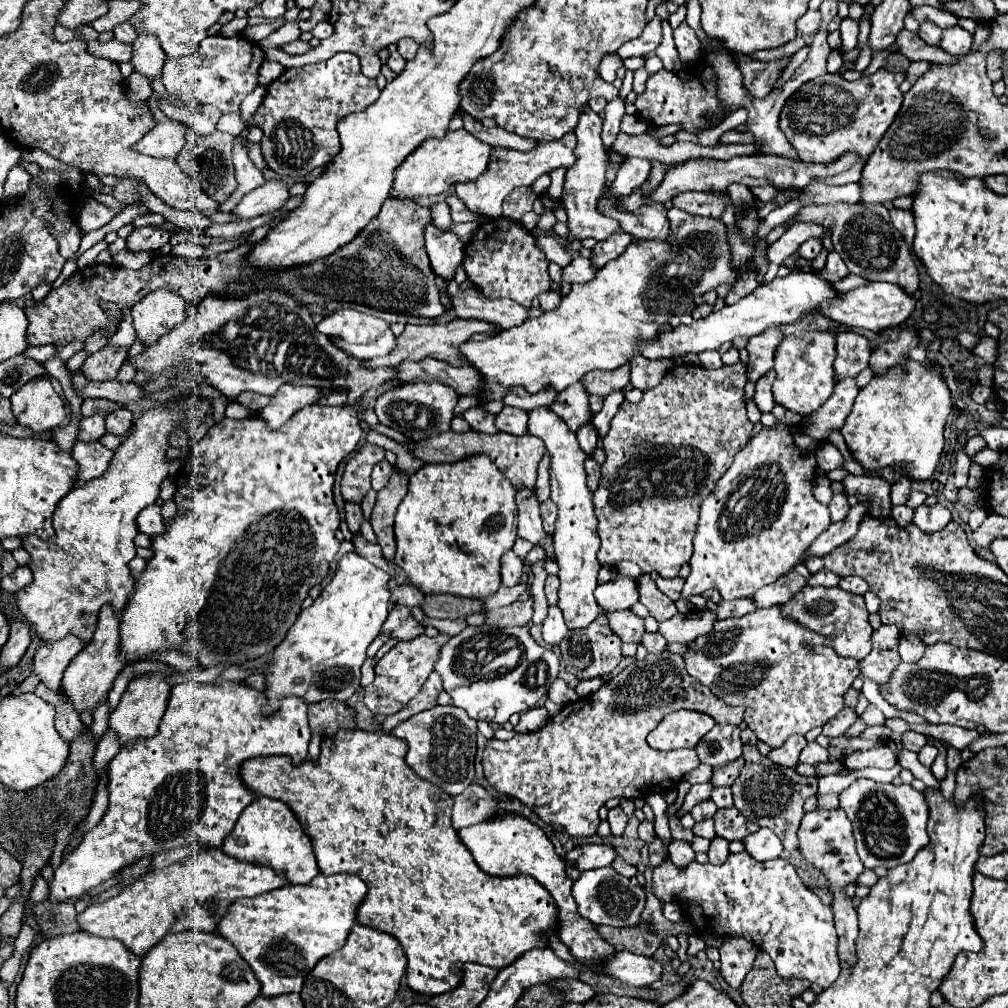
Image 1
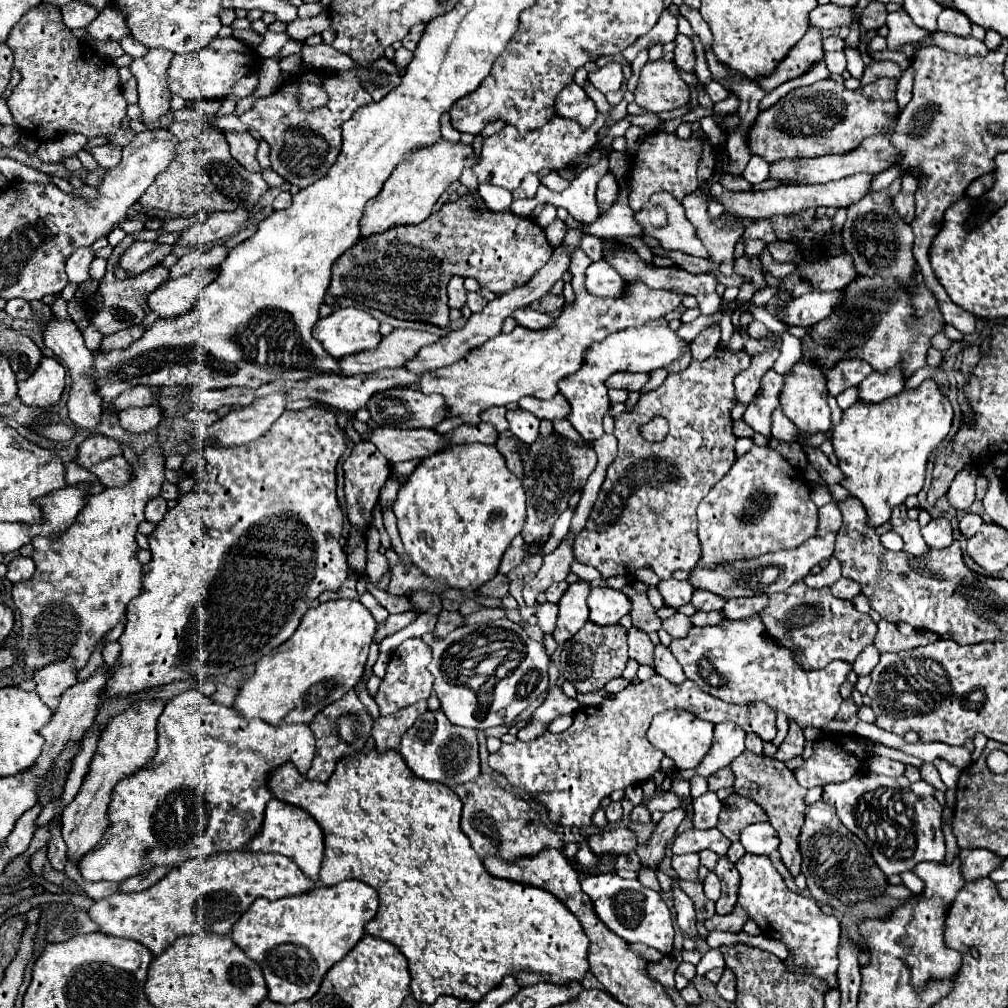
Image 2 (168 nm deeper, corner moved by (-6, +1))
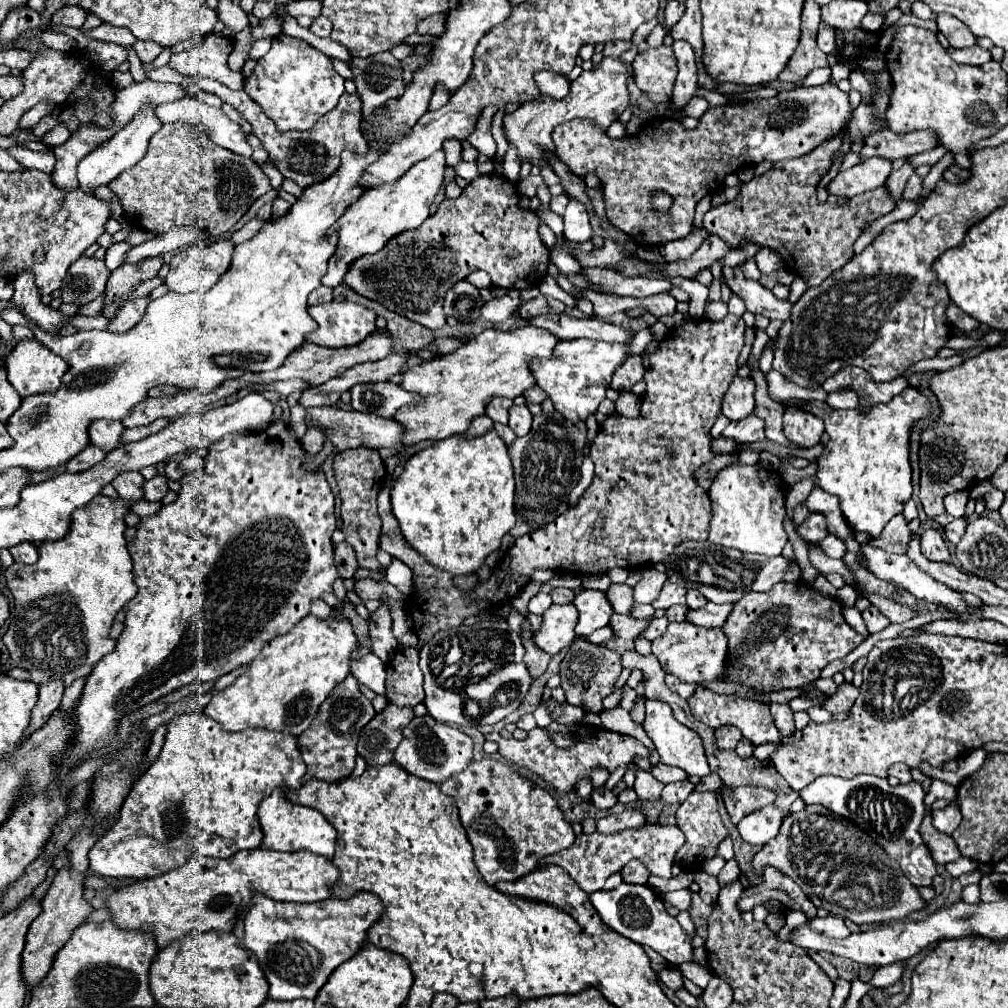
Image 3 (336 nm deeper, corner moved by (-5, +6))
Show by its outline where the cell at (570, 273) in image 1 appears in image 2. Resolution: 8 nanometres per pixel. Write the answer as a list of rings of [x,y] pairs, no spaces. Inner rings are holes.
[[[605,261],[591,263],[587,269],[585,289],[597,297],[623,297],[629,283]]]

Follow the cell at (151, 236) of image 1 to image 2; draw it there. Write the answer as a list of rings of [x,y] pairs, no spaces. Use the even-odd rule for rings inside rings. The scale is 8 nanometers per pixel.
[[[145,241],[145,243],[133,243],[125,255],[119,259],[119,267],[127,273],[143,273],[153,269],[155,265],[159,265],[163,261],[165,255],[171,253],[171,245],[159,245],[153,241]]]

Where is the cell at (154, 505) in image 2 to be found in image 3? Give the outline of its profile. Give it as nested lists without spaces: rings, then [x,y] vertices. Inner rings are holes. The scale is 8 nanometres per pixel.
[[[156,476],[156,478],[144,482],[144,500],[148,500],[148,502],[162,502],[166,492],[168,492],[168,486],[166,486],[164,476]]]

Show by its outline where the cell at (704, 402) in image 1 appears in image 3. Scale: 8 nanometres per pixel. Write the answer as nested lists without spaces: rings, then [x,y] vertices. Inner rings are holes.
[[[728,314],[722,322],[700,318],[690,320],[680,328],[672,328],[670,334],[662,340],[660,350],[650,354],[650,368],[644,374],[646,392],[642,394],[640,418],[630,420],[620,414],[610,414],[600,426],[600,432],[596,434],[594,444],[590,448],[590,458],[596,466],[596,474],[588,490],[578,500],[578,504],[566,510],[554,522],[550,522],[550,526],[534,530],[534,534],[516,538],[514,546],[508,550],[500,566],[492,570],[490,580],[480,582],[472,592],[458,596],[458,588],[452,584],[452,576],[432,566],[426,558],[416,554],[416,550],[412,550],[406,544],[398,520],[394,518],[390,508],[390,488],[384,486],[378,494],[378,514],[382,518],[380,548],[386,550],[390,556],[400,558],[414,572],[414,584],[418,592],[410,596],[407,606],[414,620],[414,630],[420,638],[418,648],[424,642],[428,642],[438,630],[456,628],[462,624],[464,618],[474,616],[480,610],[510,602],[510,598],[514,598],[532,580],[532,572],[536,568],[558,568],[560,572],[576,574],[606,574],[612,568],[640,570],[664,562],[672,554],[674,546],[686,540],[706,540],[710,520],[710,498],[708,492],[698,484],[694,472],[718,456],[712,450],[710,428],[720,416],[722,394],[726,394],[734,374],[738,372],[738,356],[744,346],[744,330],[744,320],[734,314]]]

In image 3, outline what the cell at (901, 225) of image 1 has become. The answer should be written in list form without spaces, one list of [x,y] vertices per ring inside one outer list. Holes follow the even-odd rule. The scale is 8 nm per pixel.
[[[912,176],[906,184],[906,190],[904,190],[904,200],[916,200],[920,196],[920,190],[922,190],[922,178],[920,176]]]

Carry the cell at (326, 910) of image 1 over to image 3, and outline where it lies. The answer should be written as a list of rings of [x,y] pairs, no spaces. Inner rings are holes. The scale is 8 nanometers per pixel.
[[[256,892],[250,910],[244,916],[242,930],[238,924],[234,934],[256,954],[270,984],[268,994],[272,1000],[314,1000],[332,970],[362,948],[368,928],[380,918],[382,910],[380,898],[368,892],[354,894],[348,900],[332,896],[314,904],[278,902]]]

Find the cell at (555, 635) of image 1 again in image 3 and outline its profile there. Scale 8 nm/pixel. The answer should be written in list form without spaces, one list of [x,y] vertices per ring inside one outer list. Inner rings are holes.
[[[538,592],[538,594],[530,600],[530,604],[528,604],[528,612],[540,616],[540,614],[544,614],[550,606],[552,606],[550,594],[548,594],[548,592]]]

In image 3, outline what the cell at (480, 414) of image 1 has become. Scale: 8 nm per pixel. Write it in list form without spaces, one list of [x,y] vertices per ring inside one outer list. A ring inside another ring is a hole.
[[[494,398],[488,406],[486,406],[486,416],[492,418],[494,422],[508,422],[508,410],[512,406],[510,398]]]

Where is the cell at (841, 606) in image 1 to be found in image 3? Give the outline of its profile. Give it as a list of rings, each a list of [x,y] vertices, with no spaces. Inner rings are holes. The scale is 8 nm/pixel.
[[[780,582],[770,592],[746,592],[736,608],[728,616],[726,624],[722,626],[724,634],[728,636],[728,660],[734,674],[726,676],[726,682],[742,682],[754,686],[760,692],[772,692],[782,688],[800,688],[806,682],[814,682],[830,662],[848,656],[860,642],[864,640],[846,620],[842,614],[842,604],[832,596],[822,596],[820,592],[810,590],[798,582]]]

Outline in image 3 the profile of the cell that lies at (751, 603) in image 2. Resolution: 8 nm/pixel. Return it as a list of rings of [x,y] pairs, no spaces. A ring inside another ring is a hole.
[[[708,602],[704,608],[688,612],[686,620],[692,624],[698,624],[698,626],[716,628],[716,626],[722,626],[726,622],[726,618],[730,616],[730,610],[734,610],[734,604],[712,604],[712,602]]]

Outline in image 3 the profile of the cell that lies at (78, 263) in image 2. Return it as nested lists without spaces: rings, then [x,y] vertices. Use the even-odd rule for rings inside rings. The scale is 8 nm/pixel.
[[[80,256],[70,264],[68,274],[62,282],[62,300],[74,304],[92,302],[104,288],[110,272],[104,262],[94,256]]]

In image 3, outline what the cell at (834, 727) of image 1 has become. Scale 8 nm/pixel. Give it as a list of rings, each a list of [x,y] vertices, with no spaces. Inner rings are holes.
[[[844,682],[842,686],[838,686],[836,694],[828,696],[826,702],[824,702],[824,708],[832,714],[838,714],[838,712],[848,712],[850,706],[854,706],[858,698],[858,688],[854,684],[848,684]]]

